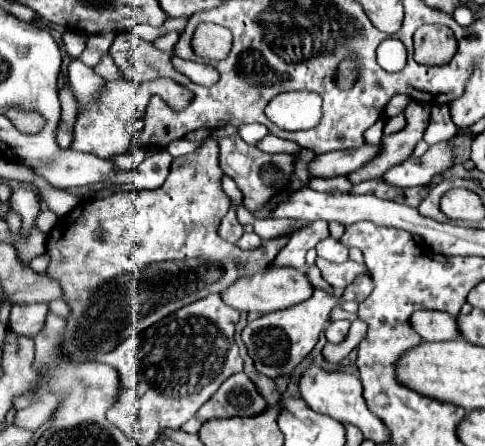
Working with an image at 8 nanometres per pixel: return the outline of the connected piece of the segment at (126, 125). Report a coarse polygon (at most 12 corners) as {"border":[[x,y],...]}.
{"border":[[171,79],[109,81],[77,115],[71,149],[129,153],[155,94],[176,111],[193,99]]}

